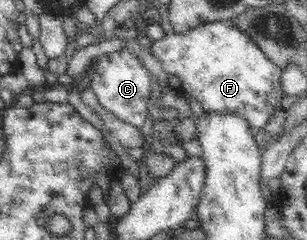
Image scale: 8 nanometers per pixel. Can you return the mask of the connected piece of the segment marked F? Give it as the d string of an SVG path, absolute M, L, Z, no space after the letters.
M231 21L203 24L187 33L174 33L151 43L151 51L161 61L165 72L177 76L182 82L182 90L198 100L206 113L239 113L257 131L263 130L269 116L280 108L281 96L284 95L281 88L281 69L265 57L248 34L238 30Z

